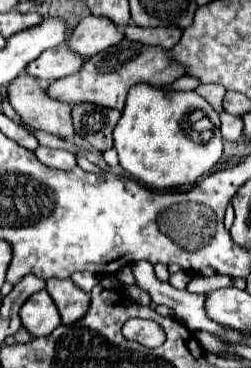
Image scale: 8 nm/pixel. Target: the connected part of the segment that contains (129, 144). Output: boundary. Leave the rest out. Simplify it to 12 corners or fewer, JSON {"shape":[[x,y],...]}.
{"shape":[[134,85],[114,127],[122,169],[156,191],[220,161],[196,91]]}

